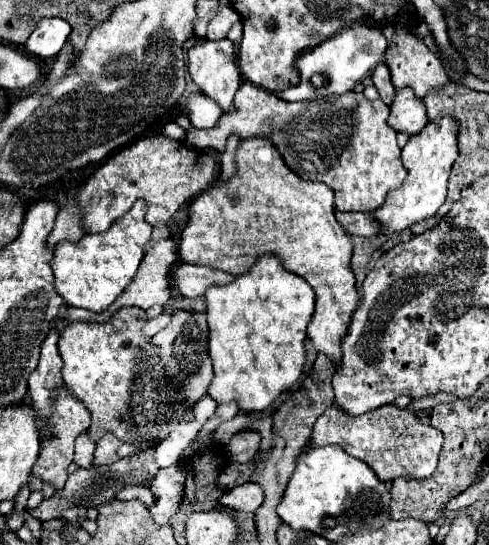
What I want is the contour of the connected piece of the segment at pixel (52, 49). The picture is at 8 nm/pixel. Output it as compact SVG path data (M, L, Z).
M59 17L43 19L27 39L25 47L29 47L29 53L37 57L55 57L59 49L65 45L69 33L71 33L71 27L67 21Z

